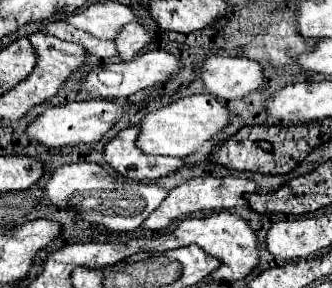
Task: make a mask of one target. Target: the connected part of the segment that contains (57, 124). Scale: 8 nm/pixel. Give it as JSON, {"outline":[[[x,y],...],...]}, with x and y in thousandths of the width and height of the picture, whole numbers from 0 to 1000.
{"outline":[[[271,344],[271,351],[247,351],[247,358],[199,358],[199,365],[181,365],[181,372],[151,372],[133,399],[108,406],[108,420],[78,448],[78,462],[139,510],[295,497],[349,434],[349,420],[367,406],[367,392],[373,392],[373,378],[361,365],[349,365],[337,351],[313,351],[313,344]]]}

